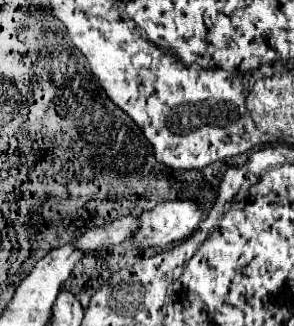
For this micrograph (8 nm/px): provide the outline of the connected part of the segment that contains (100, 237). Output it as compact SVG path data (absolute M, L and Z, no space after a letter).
M118 216L98 228L88 230L80 240L76 240L76 246L84 252L96 252L106 246L114 246L130 238L136 230L140 228L140 218L138 216Z

